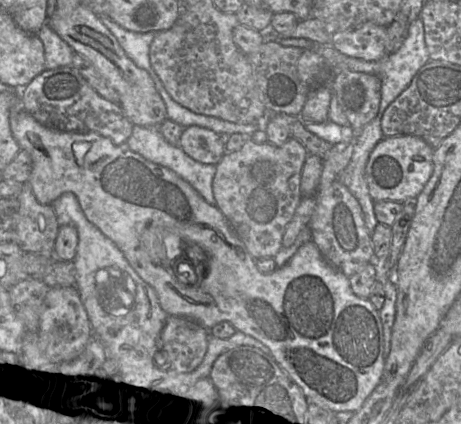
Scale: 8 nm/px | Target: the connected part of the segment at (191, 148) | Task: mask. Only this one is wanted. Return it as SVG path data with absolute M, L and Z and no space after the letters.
M199 126L184 128L179 147L192 159L203 164L217 165L226 154L220 136Z

